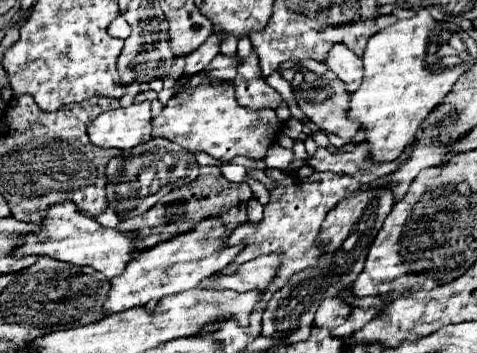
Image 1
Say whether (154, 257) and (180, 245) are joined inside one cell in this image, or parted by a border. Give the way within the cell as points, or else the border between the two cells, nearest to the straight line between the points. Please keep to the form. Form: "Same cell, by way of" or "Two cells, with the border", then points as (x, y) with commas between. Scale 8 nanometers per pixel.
Same cell, by way of (167, 250)

